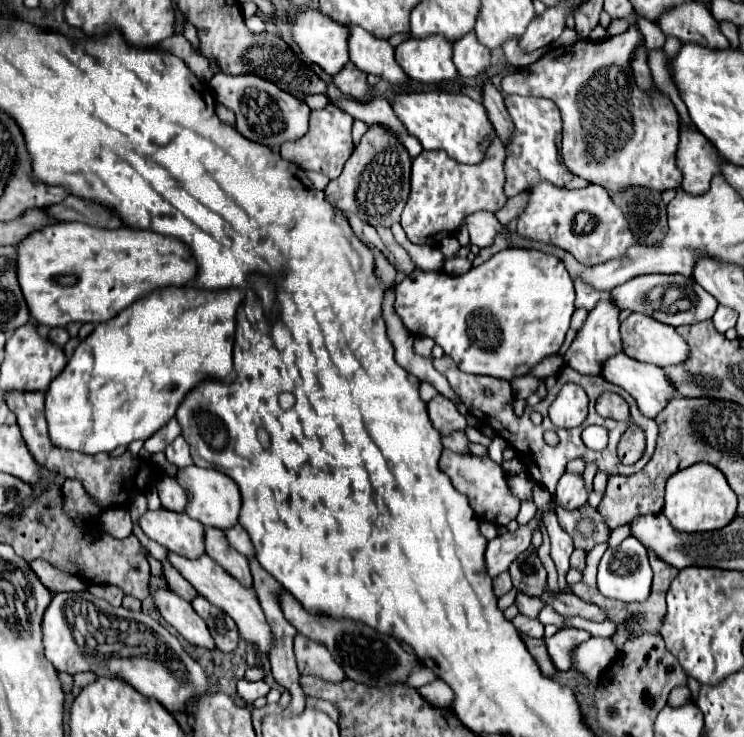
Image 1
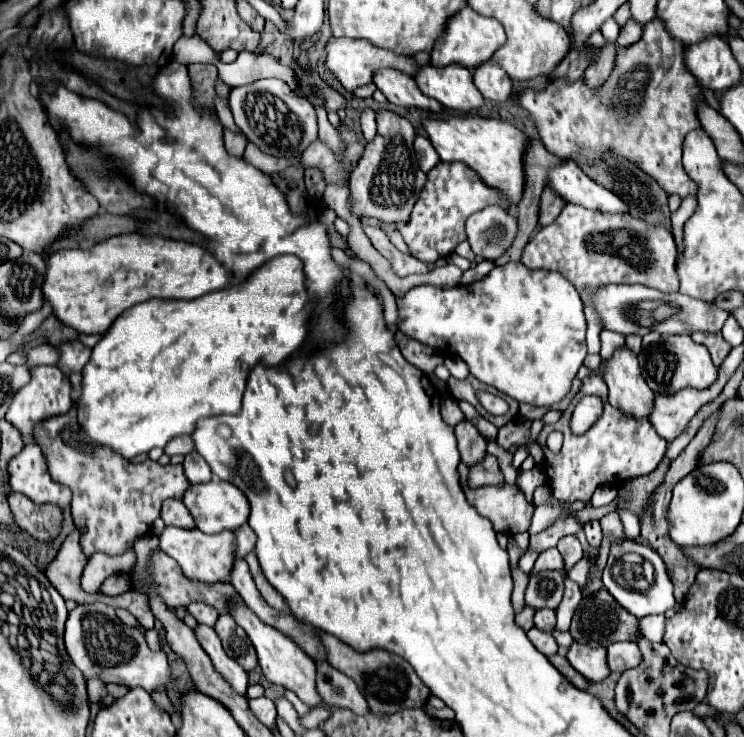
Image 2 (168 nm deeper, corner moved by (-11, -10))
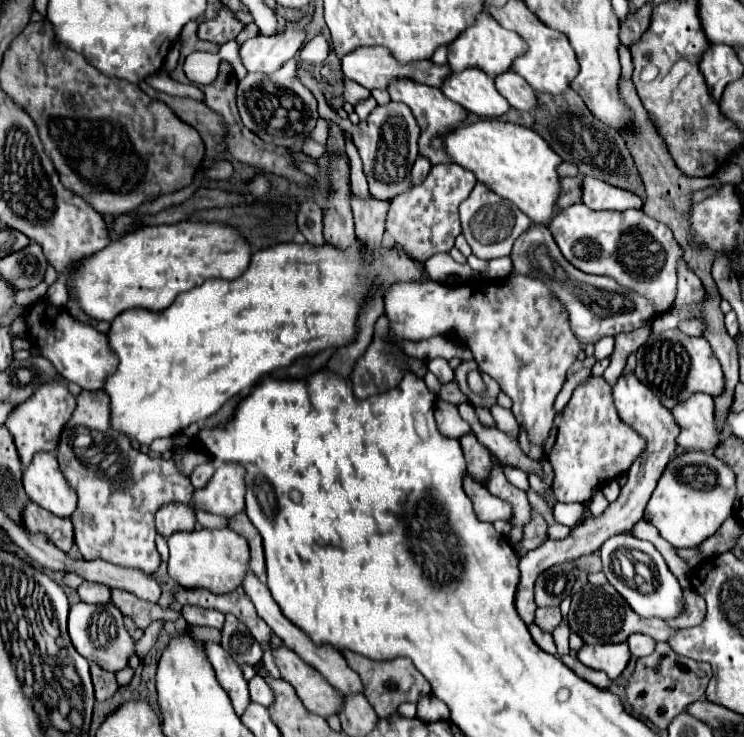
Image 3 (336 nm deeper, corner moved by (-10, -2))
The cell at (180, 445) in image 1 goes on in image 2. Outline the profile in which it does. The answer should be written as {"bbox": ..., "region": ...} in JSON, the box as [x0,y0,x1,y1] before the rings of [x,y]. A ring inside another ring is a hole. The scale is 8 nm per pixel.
{"bbox":[183,450,213,484],"region":[[[195,450],[185,456],[183,468],[185,468],[185,476],[189,478],[191,484],[203,484],[203,482],[209,482],[213,478],[211,468],[207,466],[207,462]]]}

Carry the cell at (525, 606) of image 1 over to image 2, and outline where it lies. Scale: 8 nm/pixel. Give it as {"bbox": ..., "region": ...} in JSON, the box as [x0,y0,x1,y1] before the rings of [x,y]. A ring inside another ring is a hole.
{"bbox":[535,610,555,632],"region":[[[537,610],[535,612],[535,626],[543,632],[553,632],[553,628],[555,628],[555,610]]]}

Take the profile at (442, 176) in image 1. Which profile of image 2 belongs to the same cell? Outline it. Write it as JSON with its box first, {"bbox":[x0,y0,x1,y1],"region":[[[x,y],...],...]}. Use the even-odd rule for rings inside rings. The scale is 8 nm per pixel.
{"bbox":[397,162,509,264],"region":[[[461,162],[437,164],[427,174],[427,182],[409,214],[409,220],[399,222],[397,230],[401,232],[405,244],[409,246],[411,256],[415,256],[425,264],[433,264],[437,258],[445,258],[453,254],[455,246],[465,240],[467,216],[479,212],[487,204],[499,204],[501,208],[509,210],[509,202],[499,192],[489,190],[483,184],[483,180],[465,164]]]}

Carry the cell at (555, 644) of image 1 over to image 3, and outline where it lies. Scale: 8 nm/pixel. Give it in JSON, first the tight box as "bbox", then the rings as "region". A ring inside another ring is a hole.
{"bbox":[578,644,630,680],"region":[[[584,644],[578,650],[578,660],[592,668],[592,670],[602,670],[610,676],[610,680],[616,680],[620,676],[620,672],[626,668],[628,660],[630,660],[630,652],[628,646],[622,644],[596,644],[596,646],[588,646]]]}

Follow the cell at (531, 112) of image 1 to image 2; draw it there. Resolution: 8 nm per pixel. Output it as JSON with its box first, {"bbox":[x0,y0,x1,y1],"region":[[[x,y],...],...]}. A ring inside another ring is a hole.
{"bbox":[549,160,627,214],"region":[[[565,160],[559,168],[555,168],[549,174],[549,182],[555,188],[555,192],[559,196],[563,196],[565,202],[579,204],[583,208],[591,208],[591,210],[599,210],[599,212],[607,212],[607,214],[621,214],[621,212],[625,214],[627,212],[627,206],[619,196],[615,196],[607,188],[593,182],[571,160]]]}

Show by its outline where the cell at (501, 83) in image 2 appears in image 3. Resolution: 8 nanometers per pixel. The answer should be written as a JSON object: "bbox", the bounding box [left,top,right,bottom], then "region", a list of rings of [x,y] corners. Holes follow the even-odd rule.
{"bbox":[494,70,536,112],"region":[[[514,70],[502,72],[502,76],[496,76],[494,84],[498,86],[498,92],[508,100],[512,108],[526,112],[536,106],[536,92]]]}

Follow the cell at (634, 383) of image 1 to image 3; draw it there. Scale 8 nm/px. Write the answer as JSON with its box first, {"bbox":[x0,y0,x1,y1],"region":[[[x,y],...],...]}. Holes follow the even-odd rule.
{"bbox":[672,392,722,452],"region":[[[702,392],[690,396],[690,400],[678,402],[672,408],[674,420],[680,426],[676,442],[684,448],[698,448],[702,452],[712,450],[722,440],[722,434],[714,422],[714,402],[712,396]]]}

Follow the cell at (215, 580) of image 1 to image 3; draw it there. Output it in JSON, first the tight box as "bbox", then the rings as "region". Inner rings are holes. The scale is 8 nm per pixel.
{"bbox":[268,644,342,718],"region":[[[268,644],[268,650],[272,652],[274,664],[278,666],[282,678],[294,686],[298,698],[310,712],[322,718],[338,712],[338,708],[342,706],[342,694],[326,684],[326,680],[322,680],[322,676],[314,668],[298,658],[296,652],[286,646],[272,644]]]}

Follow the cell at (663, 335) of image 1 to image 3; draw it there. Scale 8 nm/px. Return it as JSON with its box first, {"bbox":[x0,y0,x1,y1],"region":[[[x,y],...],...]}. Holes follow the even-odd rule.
{"bbox":[636,328,724,408],"region":[[[678,328],[666,330],[662,334],[652,332],[646,344],[638,348],[636,356],[638,356],[636,364],[638,380],[646,384],[666,408],[672,408],[674,404],[686,400],[694,392],[706,392],[710,396],[718,396],[724,388],[722,368],[704,336],[700,338],[686,336]]]}

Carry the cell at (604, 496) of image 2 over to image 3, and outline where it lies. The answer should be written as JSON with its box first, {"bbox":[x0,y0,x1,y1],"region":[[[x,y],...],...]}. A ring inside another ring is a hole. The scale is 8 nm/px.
{"bbox":[590,490,608,516],"region":[[[596,490],[594,492],[594,496],[592,496],[592,500],[590,500],[590,512],[594,514],[594,516],[598,516],[598,514],[602,514],[604,510],[606,510],[606,506],[608,506],[608,500],[606,500],[606,496],[602,494],[602,490]]]}

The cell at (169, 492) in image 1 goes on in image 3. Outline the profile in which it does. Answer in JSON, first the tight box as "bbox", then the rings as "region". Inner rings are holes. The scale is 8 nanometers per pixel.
{"bbox":[156,504,196,538],"region":[[[166,504],[156,512],[156,530],[168,538],[178,530],[194,530],[196,514],[184,504]]]}

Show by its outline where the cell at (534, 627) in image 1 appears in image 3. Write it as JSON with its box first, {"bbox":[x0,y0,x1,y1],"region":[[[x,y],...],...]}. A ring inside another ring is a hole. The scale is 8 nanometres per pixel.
{"bbox":[528,624,556,654],"region":[[[530,624],[530,626],[528,626],[528,630],[530,630],[530,634],[532,634],[534,642],[536,642],[544,652],[548,652],[548,654],[556,654],[556,644],[554,644],[554,640],[552,640],[552,634],[550,634],[550,632],[544,632],[544,630],[542,630],[542,628],[538,628],[536,624]]]}

